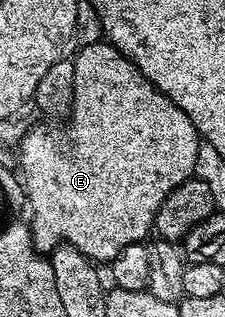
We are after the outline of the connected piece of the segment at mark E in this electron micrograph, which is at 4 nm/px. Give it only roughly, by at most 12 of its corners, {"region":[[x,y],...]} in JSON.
{"region":[[100,40],[18,146],[32,241],[111,263],[202,138]]}

